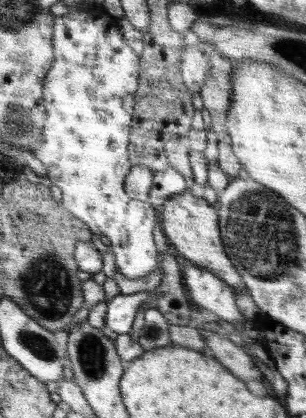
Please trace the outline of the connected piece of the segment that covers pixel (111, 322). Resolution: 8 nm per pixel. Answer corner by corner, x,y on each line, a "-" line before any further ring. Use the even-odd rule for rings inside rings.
137,292
130,295
118,294
107,302
105,327
118,334
129,333
138,308
150,297
149,292

